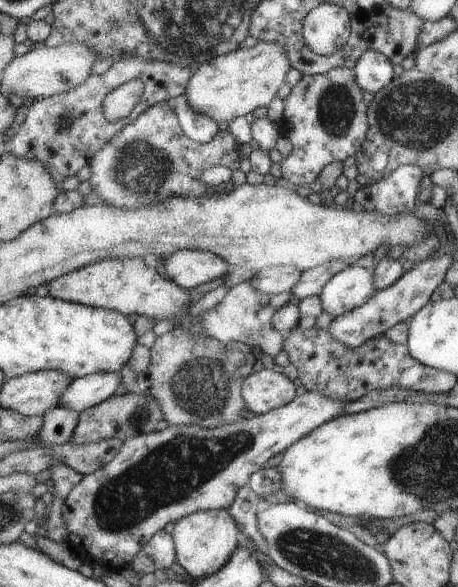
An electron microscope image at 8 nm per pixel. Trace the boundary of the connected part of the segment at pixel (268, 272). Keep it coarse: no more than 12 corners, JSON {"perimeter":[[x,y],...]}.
{"perimeter":[[270,265],[248,284],[258,295],[290,292],[302,270]]}

